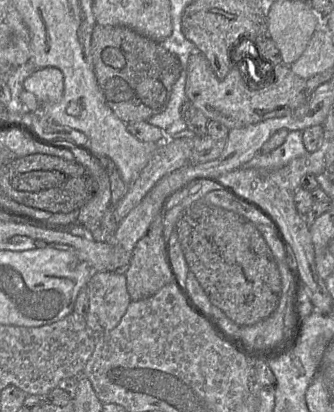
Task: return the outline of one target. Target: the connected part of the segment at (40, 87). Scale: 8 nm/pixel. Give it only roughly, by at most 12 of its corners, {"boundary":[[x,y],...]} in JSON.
{"boundary":[[55,67],[37,69],[23,88],[40,103],[63,97],[63,74]]}

